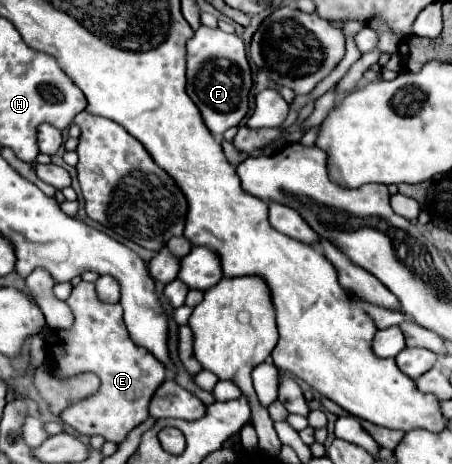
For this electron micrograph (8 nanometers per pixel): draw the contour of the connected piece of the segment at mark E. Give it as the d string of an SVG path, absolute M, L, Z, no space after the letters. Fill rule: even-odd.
M79 282L65 302L73 312L75 322L67 330L53 330L47 334L45 350L47 356L53 358L51 366L55 366L51 374L55 374L57 380L63 380L91 372L99 376L101 386L95 394L67 406L59 414L59 420L81 436L103 436L107 442L119 444L149 416L147 404L157 386L165 380L165 366L149 350L143 350L143 346L137 346L129 338L121 304L99 302L95 284Z

